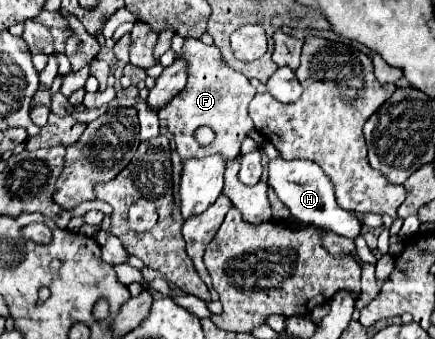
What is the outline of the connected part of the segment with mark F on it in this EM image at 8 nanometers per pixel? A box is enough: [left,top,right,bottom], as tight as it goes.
[158,38,256,160]

